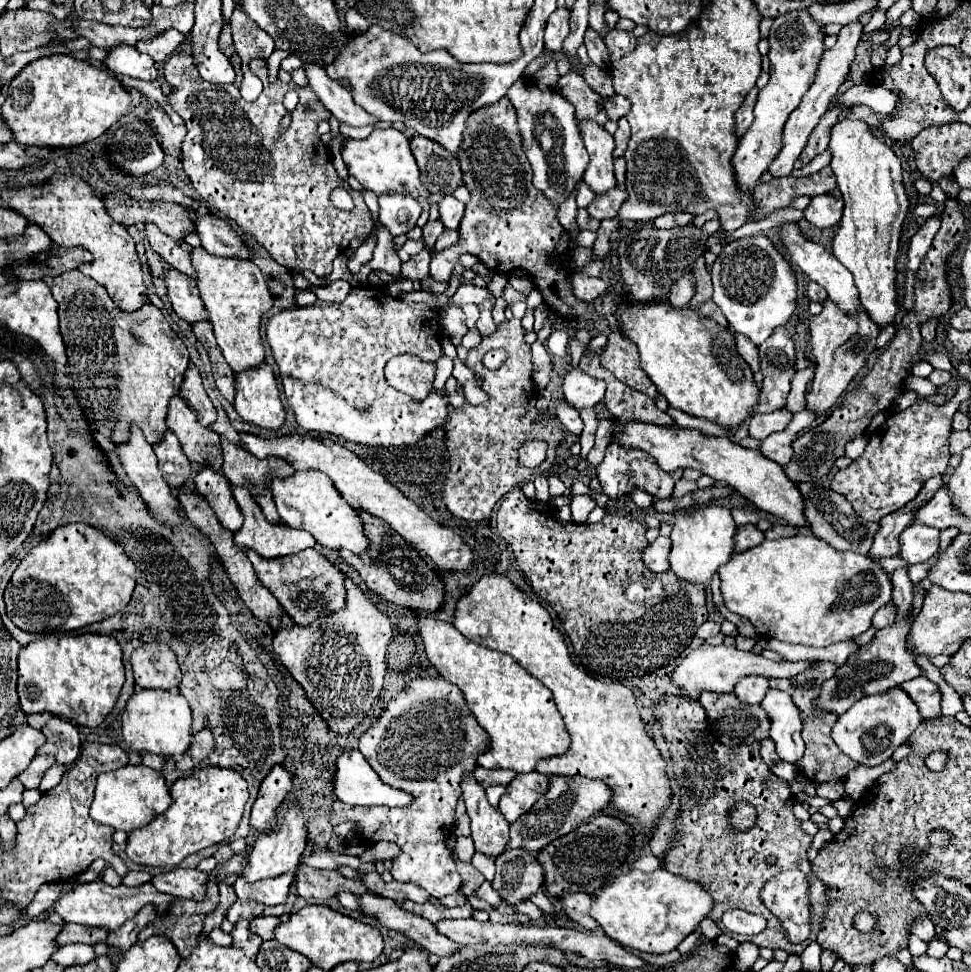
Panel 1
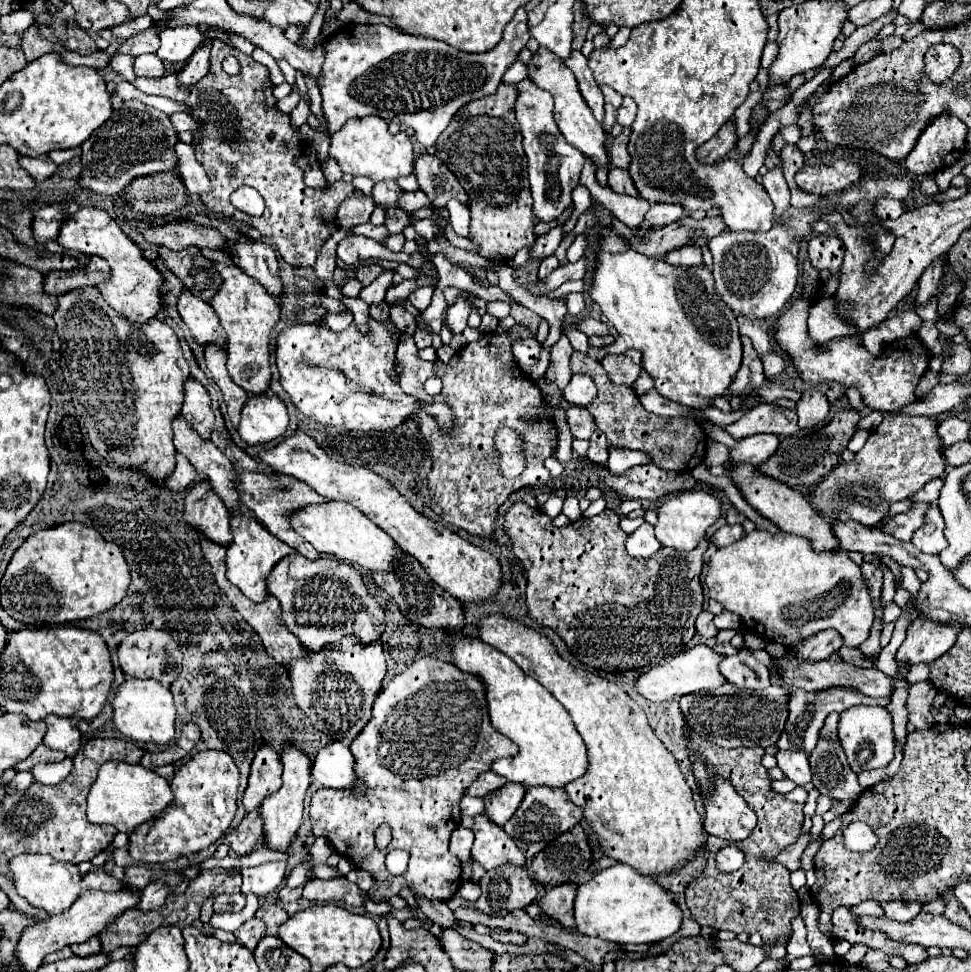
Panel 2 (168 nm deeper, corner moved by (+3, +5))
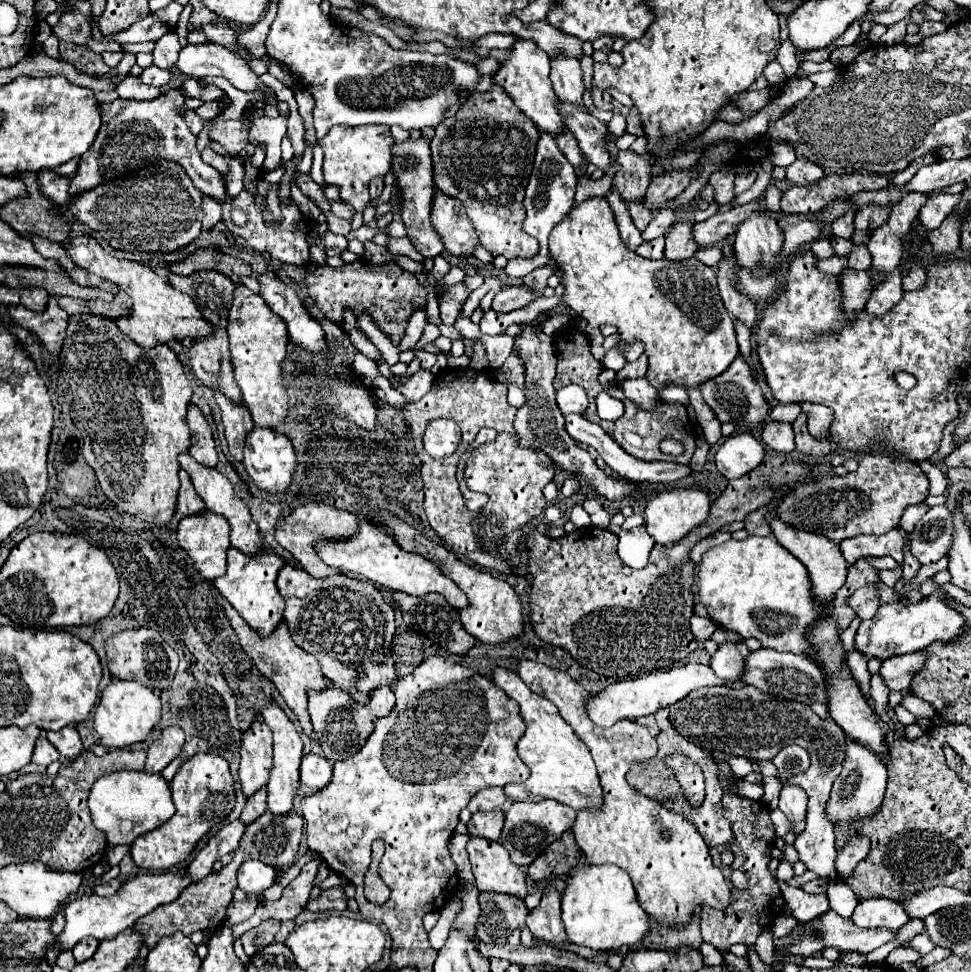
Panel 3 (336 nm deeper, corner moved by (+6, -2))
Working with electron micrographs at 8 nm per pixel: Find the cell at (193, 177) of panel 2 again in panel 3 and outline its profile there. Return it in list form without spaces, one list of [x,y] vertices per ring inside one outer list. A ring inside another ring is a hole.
[[[203,197],[203,211],[205,211],[205,219],[203,219],[203,229],[211,231],[219,221],[221,221],[221,205],[211,199],[211,197]]]

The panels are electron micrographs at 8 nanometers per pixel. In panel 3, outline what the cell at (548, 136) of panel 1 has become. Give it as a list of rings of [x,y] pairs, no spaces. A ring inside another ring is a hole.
[[[541,133],[533,173],[529,177],[527,193],[525,193],[525,199],[523,199],[523,207],[525,207],[523,231],[529,233],[531,237],[535,237],[539,241],[539,245],[547,245],[547,239],[549,239],[549,233],[553,231],[553,227],[573,207],[575,185],[577,185],[575,167],[565,159],[565,155],[561,155],[561,151],[557,149],[555,139],[549,133]]]

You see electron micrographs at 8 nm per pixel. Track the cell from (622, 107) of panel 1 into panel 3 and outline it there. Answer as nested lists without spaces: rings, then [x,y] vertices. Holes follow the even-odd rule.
[[[635,107],[631,109],[631,113],[627,117],[627,133],[637,135],[637,137],[643,135],[643,121],[641,121],[641,115],[639,115],[639,111]]]

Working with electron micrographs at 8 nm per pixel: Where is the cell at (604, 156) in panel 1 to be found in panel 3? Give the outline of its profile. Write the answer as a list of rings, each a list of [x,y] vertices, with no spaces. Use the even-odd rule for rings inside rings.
[[[517,39],[511,47],[511,57],[505,59],[499,67],[499,71],[495,75],[491,75],[493,83],[497,83],[499,87],[503,87],[509,97],[513,99],[513,103],[541,129],[547,131],[551,135],[561,133],[563,127],[563,119],[557,111],[557,95],[551,87],[551,79],[549,79],[549,57],[545,51],[541,51],[537,47],[537,43],[533,43],[531,39]]]

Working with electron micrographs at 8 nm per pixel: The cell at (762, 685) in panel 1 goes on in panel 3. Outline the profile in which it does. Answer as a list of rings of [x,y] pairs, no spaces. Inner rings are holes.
[[[719,643],[719,649],[711,655],[711,669],[717,677],[735,683],[743,673],[743,655],[735,643]]]

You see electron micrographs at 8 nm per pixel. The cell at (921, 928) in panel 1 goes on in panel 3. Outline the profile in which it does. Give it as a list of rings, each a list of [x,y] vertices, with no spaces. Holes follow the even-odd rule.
[[[863,899],[853,911],[853,923],[857,927],[887,927],[887,929],[901,929],[909,917],[905,915],[903,907],[897,901],[889,899]]]

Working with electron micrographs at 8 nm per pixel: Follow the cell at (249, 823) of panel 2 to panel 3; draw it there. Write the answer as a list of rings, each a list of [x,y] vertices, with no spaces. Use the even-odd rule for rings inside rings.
[[[261,787],[257,793],[253,793],[253,795],[247,799],[247,805],[245,805],[243,813],[241,813],[243,823],[247,823],[247,825],[253,823],[257,817],[263,815],[265,809],[267,809],[267,791],[265,791],[265,787]]]

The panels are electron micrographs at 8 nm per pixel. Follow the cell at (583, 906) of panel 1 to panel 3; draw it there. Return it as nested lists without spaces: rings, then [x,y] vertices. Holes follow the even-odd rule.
[[[545,887],[545,895],[541,897],[541,903],[537,909],[529,913],[527,927],[533,933],[535,939],[541,939],[545,943],[565,943],[567,935],[561,927],[561,895],[553,887]]]

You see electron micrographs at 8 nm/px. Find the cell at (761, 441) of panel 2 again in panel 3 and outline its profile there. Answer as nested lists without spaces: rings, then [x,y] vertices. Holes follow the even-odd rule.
[[[751,433],[727,437],[715,453],[715,467],[723,477],[737,479],[753,471],[763,461],[763,445]]]

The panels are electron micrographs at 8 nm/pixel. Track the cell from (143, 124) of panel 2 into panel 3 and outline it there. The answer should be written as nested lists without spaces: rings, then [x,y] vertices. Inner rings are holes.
[[[171,89],[169,93],[153,99],[153,101],[125,101],[115,99],[113,103],[101,103],[101,129],[93,141],[93,145],[81,155],[79,169],[71,181],[69,191],[81,193],[91,187],[97,187],[105,179],[117,179],[121,175],[129,175],[155,159],[171,159],[185,167],[189,179],[195,183],[197,189],[205,195],[213,195],[223,203],[227,199],[227,189],[221,173],[201,161],[201,155],[195,145],[195,135],[185,125],[185,119],[179,111],[183,111],[185,97],[179,89]]]

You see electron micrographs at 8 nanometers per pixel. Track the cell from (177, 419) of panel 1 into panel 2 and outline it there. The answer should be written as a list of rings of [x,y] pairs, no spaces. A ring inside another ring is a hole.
[[[182,416],[174,418],[172,428],[176,450],[192,462],[192,466],[212,484],[226,508],[234,512],[238,508],[238,492],[234,488],[236,474],[232,470],[232,462],[210,440],[204,440],[200,434],[196,434]]]

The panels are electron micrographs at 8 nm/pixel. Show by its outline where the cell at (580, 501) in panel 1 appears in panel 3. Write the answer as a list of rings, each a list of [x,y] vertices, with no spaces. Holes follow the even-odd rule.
[[[577,503],[573,509],[571,509],[571,523],[577,527],[577,529],[583,529],[583,527],[589,527],[591,525],[591,519],[587,515],[587,511]]]

